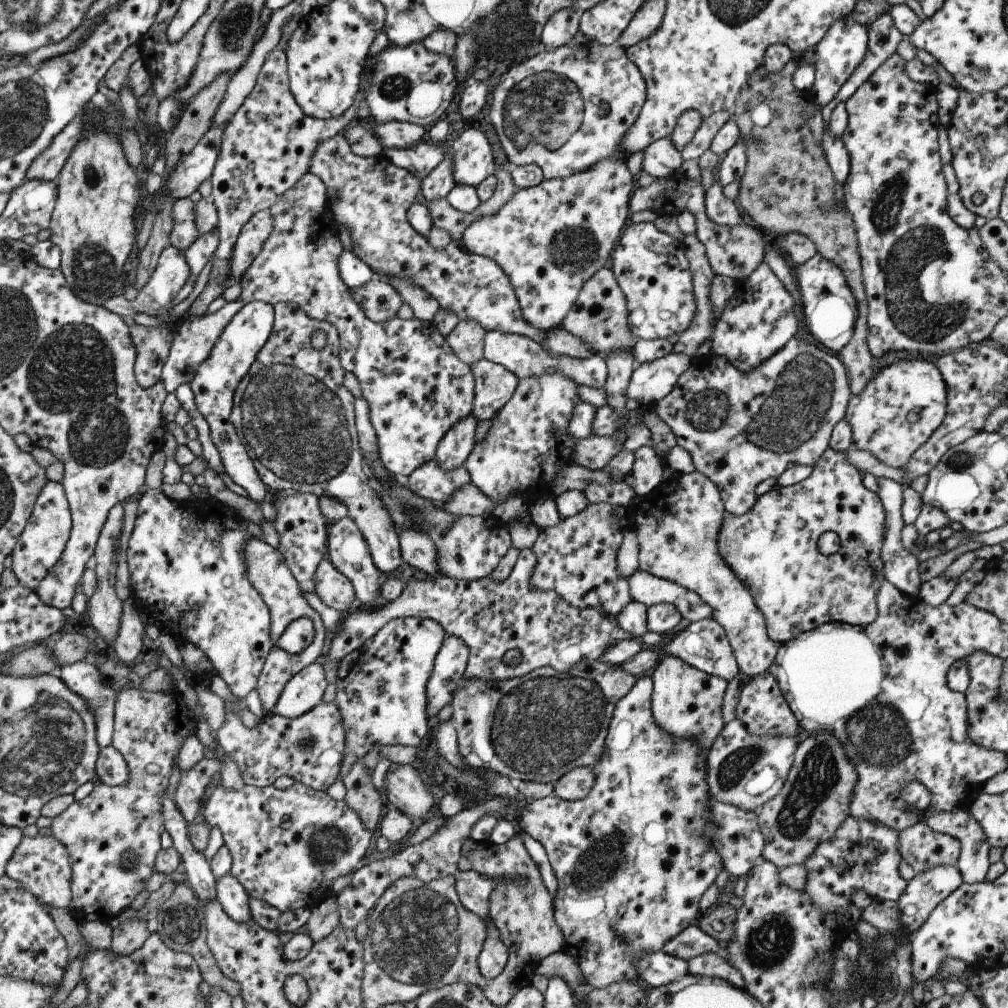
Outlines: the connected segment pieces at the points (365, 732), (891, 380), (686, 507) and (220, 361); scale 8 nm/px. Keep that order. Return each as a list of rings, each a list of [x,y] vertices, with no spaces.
[[[405,617],[393,619],[381,626],[357,650],[346,654],[337,664],[335,698],[333,704],[339,708],[343,723],[343,758],[339,768],[339,779],[342,779],[349,768],[362,760],[369,748],[378,744],[383,746],[417,746],[427,732],[426,717],[426,682],[431,674],[435,654],[445,637],[443,627],[433,619]]]
[[[899,360],[882,368],[864,385],[859,395],[851,395],[844,411],[851,435],[852,446],[867,450],[886,466],[903,468],[908,457],[934,434],[946,414],[946,383],[935,365],[927,360]]]
[[[694,471],[687,475],[676,476],[675,480],[665,479],[654,490],[644,496],[635,495],[625,507],[627,525],[635,530],[638,552],[638,569],[675,582],[687,590],[691,590],[711,608],[711,619],[717,621],[723,630],[731,647],[740,673],[754,677],[766,672],[777,654],[779,644],[773,642],[766,634],[765,621],[757,610],[749,590],[737,580],[737,576],[719,554],[717,554],[717,532],[725,518],[724,509],[716,487],[703,474]]]
[[[252,301],[245,304],[221,329],[221,336],[215,340],[207,358],[199,364],[195,376],[189,382],[193,392],[195,408],[208,424],[208,433],[213,446],[217,449],[223,471],[229,479],[241,487],[247,497],[255,503],[267,499],[268,491],[257,477],[256,471],[248,460],[245,448],[239,442],[235,428],[229,421],[232,408],[232,397],[235,386],[247,373],[249,366],[255,361],[258,351],[265,344],[273,325],[274,313],[271,305],[265,302]]]

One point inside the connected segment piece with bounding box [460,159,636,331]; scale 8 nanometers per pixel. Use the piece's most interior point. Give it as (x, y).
(549, 239)

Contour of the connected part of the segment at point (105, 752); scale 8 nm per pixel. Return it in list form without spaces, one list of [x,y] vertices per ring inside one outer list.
[[[111,745],[97,752],[95,770],[94,781],[105,786],[125,784],[129,780],[125,760]]]

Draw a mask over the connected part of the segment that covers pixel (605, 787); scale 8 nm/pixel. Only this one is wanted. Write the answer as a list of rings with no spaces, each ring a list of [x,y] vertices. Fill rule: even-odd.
[[[637,677],[633,688],[628,690],[623,698],[619,698],[617,704],[613,706],[613,714],[611,714],[611,720],[605,735],[605,744],[601,748],[599,762],[593,769],[595,782],[593,782],[593,788],[589,790],[589,794],[586,794],[585,798],[576,801],[564,801],[553,794],[548,794],[527,804],[514,820],[518,830],[523,830],[543,846],[551,870],[553,870],[553,876],[555,876],[555,882],[557,882],[557,892],[552,897],[553,920],[555,920],[555,926],[559,928],[559,932],[563,935],[564,942],[560,951],[573,959],[581,972],[582,979],[596,989],[605,988],[616,982],[638,980],[639,976],[637,976],[637,970],[635,970],[633,962],[641,954],[661,951],[667,940],[671,940],[673,936],[677,936],[681,930],[685,930],[689,926],[689,922],[697,916],[701,895],[713,884],[717,874],[723,871],[721,856],[713,850],[713,846],[707,838],[707,832],[705,832],[709,828],[709,820],[707,820],[707,796],[709,794],[707,782],[705,782],[706,756],[699,752],[699,746],[694,744],[693,740],[671,738],[669,734],[665,734],[653,722],[650,708],[651,691],[651,677]]]

